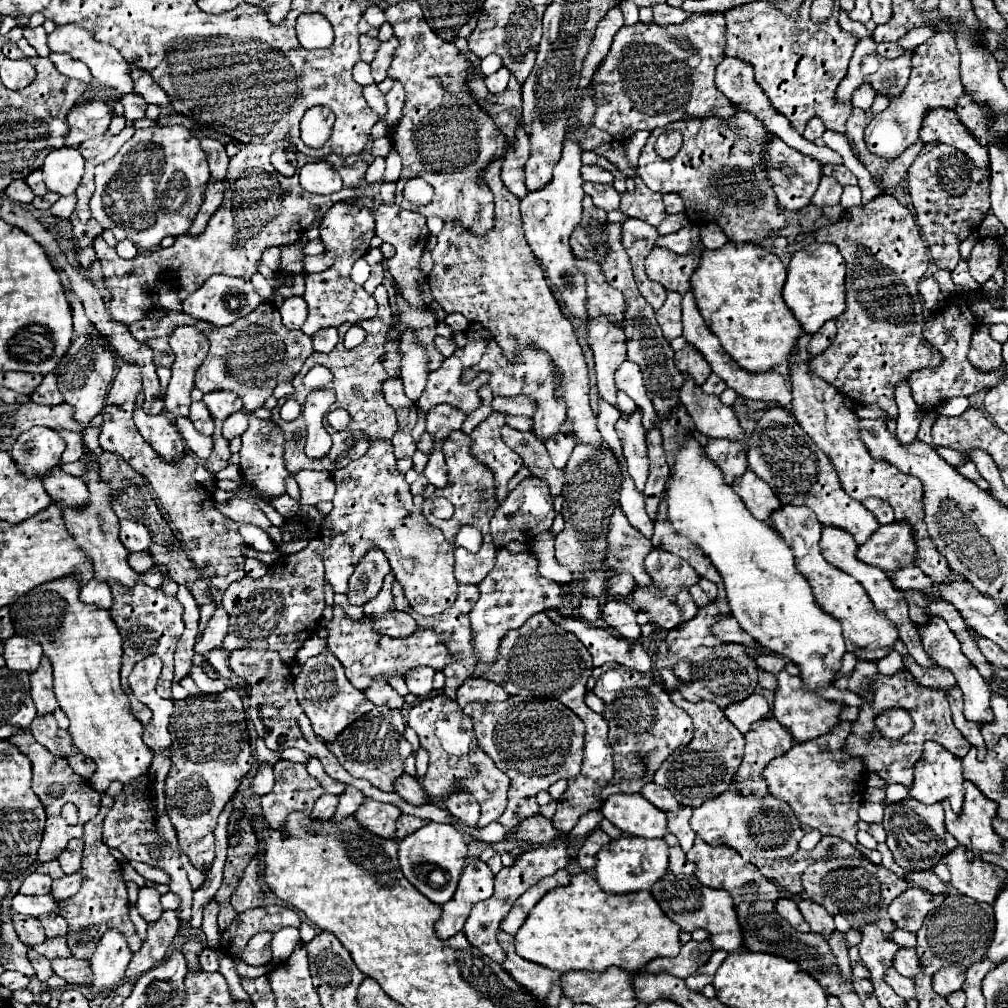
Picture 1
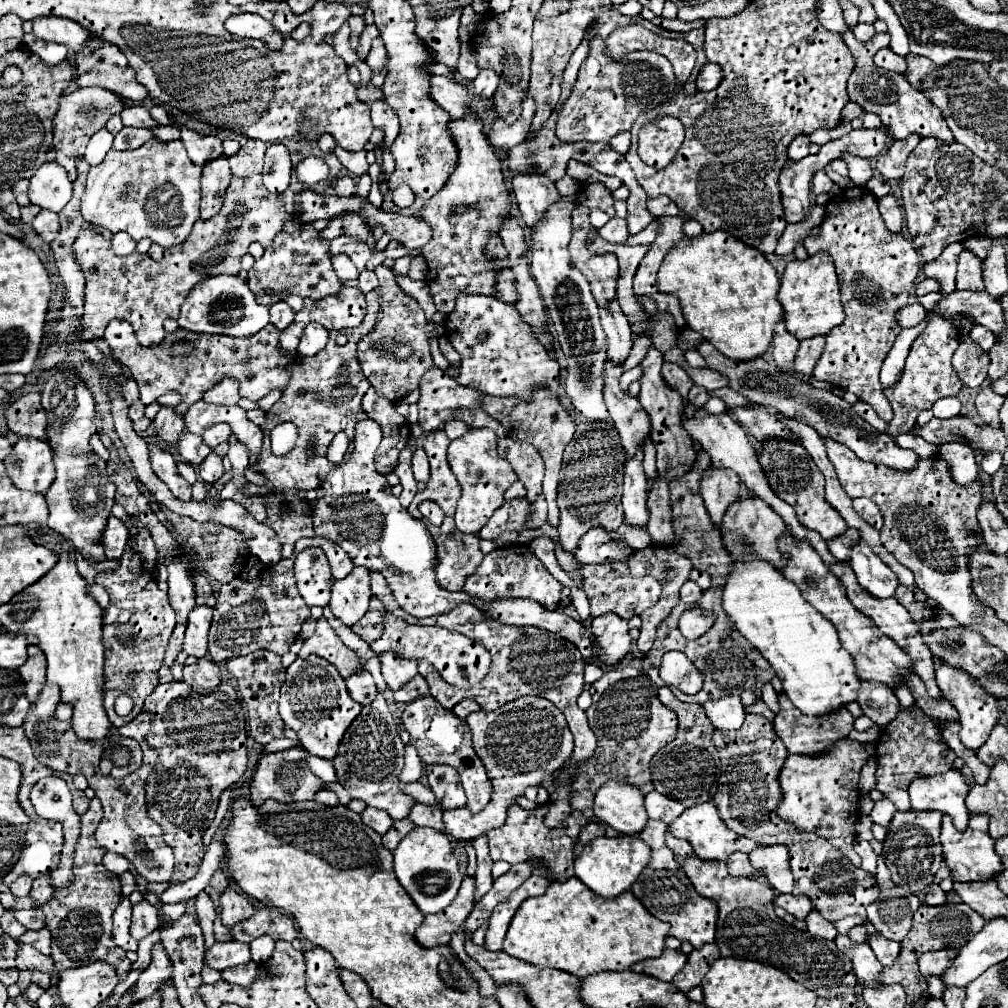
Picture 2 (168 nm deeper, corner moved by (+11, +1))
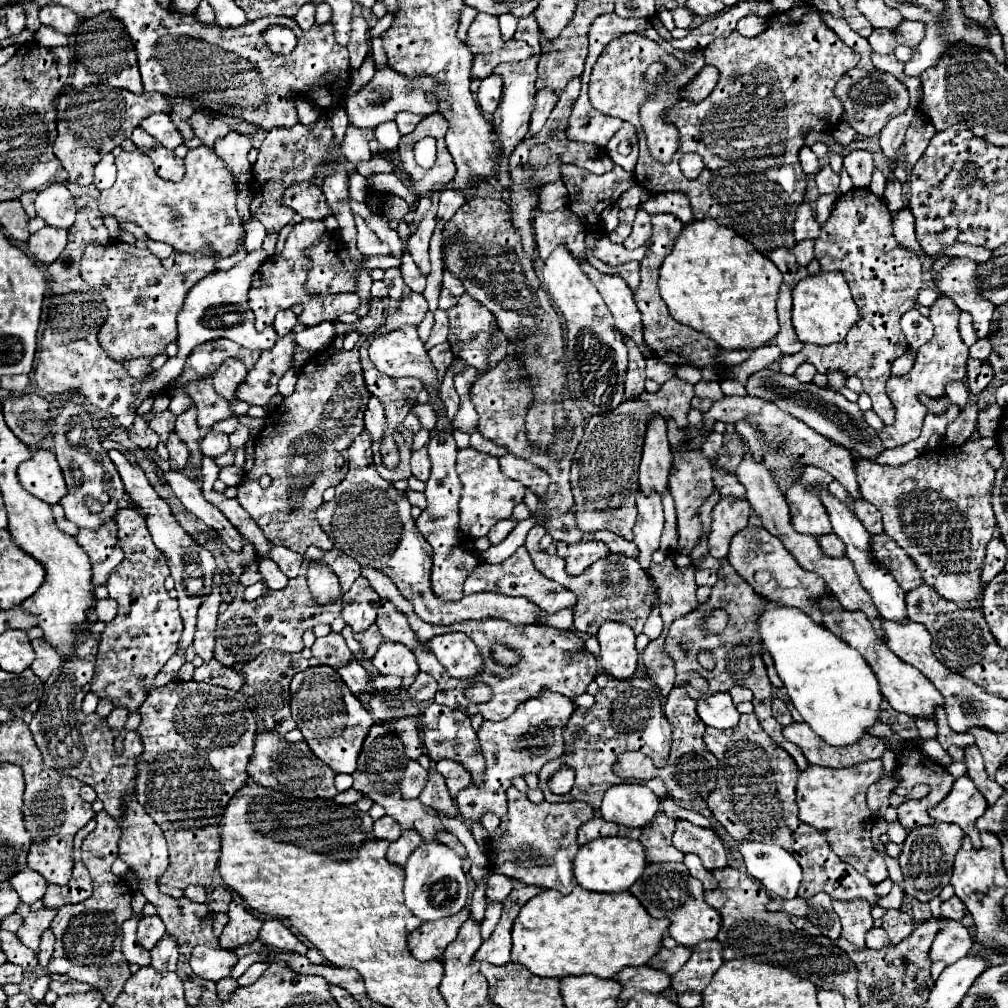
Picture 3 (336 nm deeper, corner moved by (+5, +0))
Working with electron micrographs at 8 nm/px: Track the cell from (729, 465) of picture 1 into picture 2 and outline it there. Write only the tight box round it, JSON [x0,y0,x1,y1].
[700,465,740,525]

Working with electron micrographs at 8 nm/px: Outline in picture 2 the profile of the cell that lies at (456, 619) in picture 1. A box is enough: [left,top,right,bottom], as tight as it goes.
[370,573,596,827]

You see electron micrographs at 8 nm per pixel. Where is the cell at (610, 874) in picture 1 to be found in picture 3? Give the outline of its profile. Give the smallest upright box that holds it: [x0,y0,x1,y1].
[574,836,646,892]

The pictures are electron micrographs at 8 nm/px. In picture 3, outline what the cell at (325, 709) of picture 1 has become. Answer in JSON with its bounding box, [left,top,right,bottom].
[290,666,374,774]

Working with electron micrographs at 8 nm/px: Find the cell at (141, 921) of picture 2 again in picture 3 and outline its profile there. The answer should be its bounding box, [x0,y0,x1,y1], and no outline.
[138,916,164,950]

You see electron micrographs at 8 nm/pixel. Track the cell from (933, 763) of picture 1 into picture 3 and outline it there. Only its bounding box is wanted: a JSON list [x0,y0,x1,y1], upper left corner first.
[928,776,988,848]

